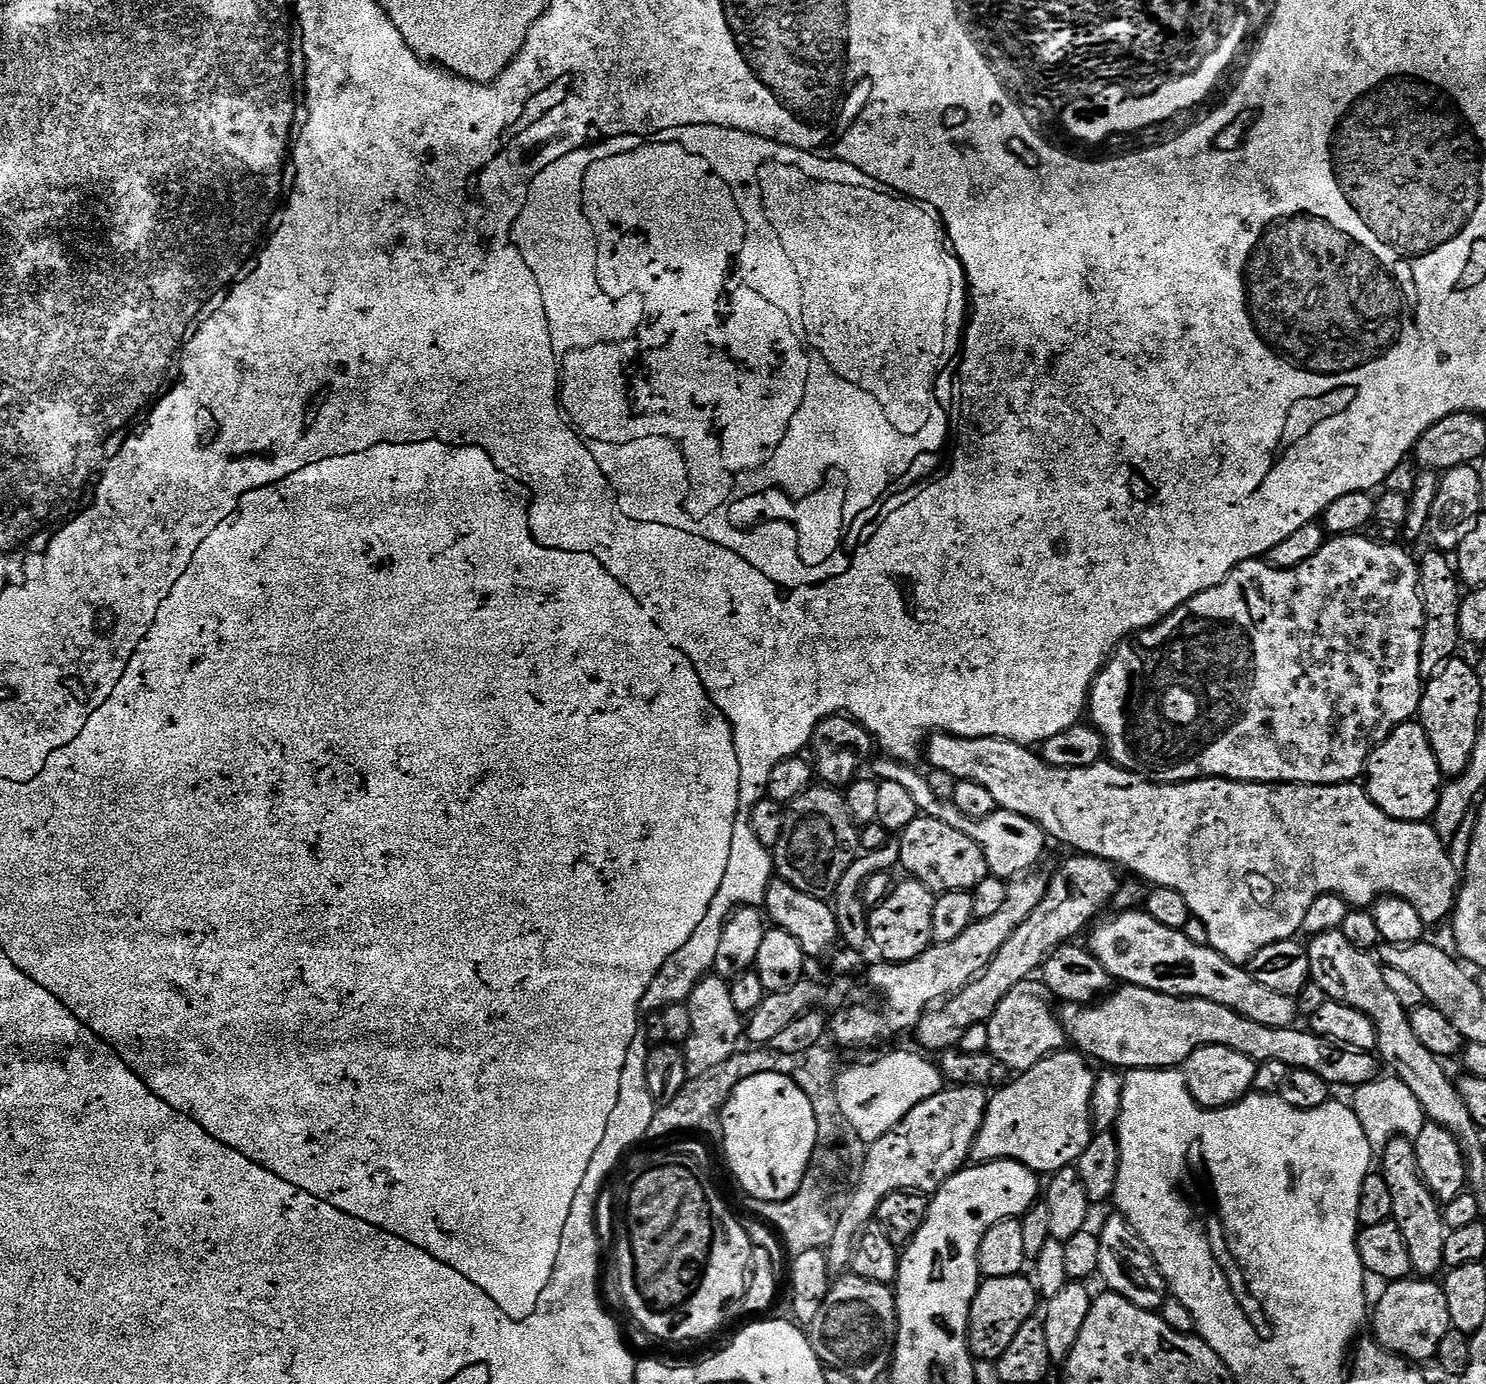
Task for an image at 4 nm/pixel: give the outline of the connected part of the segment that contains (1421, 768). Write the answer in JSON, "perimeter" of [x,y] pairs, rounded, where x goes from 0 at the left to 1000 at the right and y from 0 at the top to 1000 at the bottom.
{"perimeter":[[[948,522],[937,527],[937,530],[921,546],[917,564],[921,577],[935,591],[960,593],[969,579],[970,561],[958,525],[954,522]]]}

